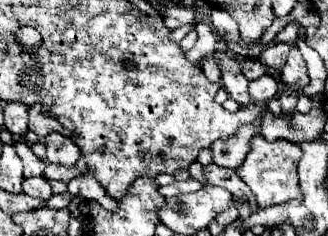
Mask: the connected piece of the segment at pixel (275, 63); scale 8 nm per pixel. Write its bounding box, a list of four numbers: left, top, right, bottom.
[259,43,289,71]

